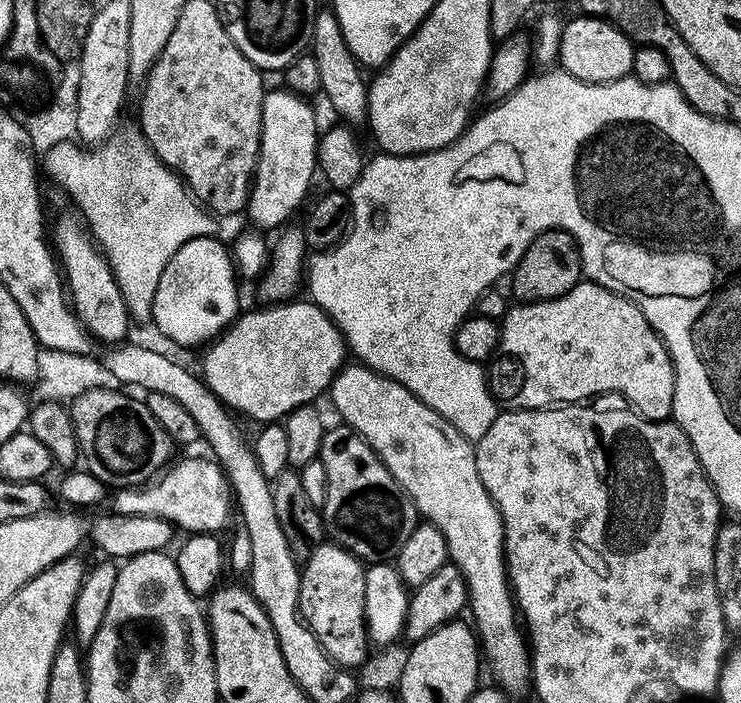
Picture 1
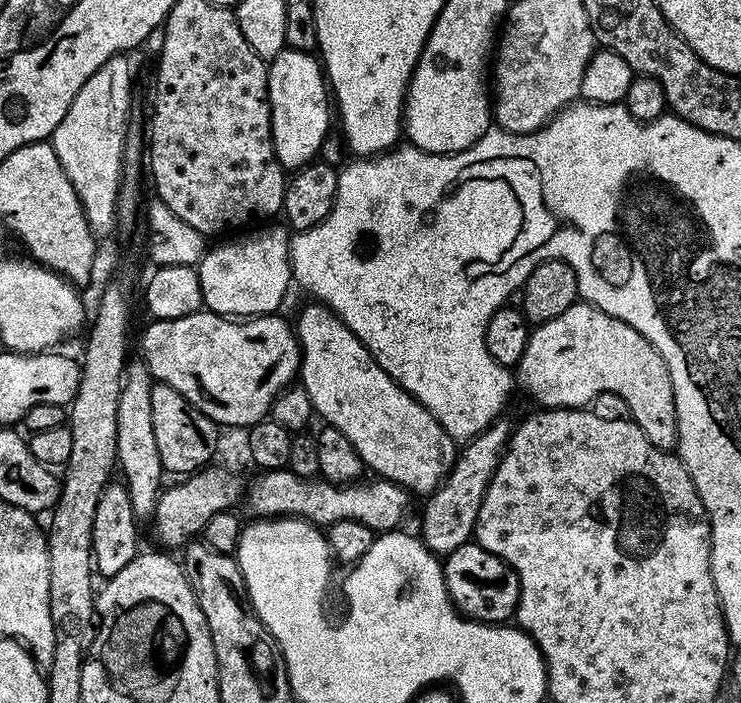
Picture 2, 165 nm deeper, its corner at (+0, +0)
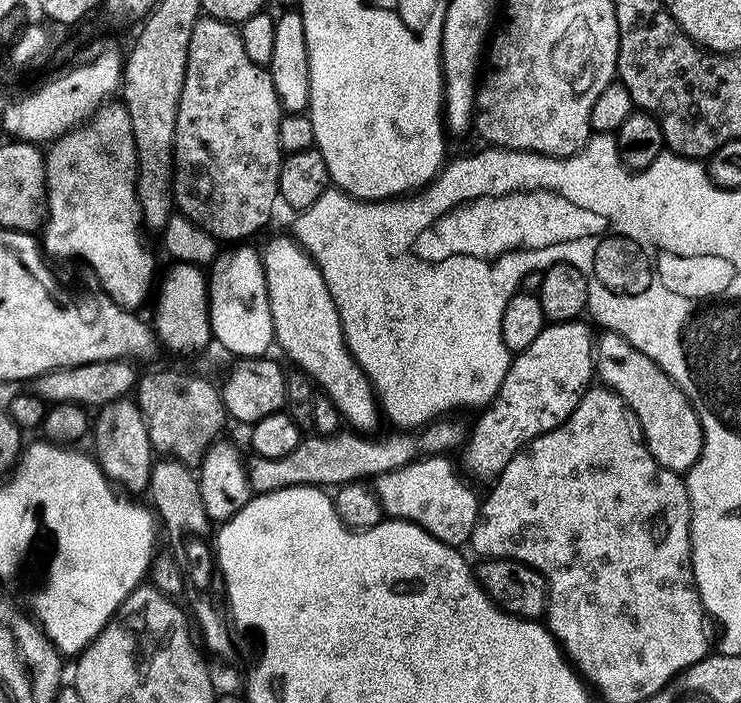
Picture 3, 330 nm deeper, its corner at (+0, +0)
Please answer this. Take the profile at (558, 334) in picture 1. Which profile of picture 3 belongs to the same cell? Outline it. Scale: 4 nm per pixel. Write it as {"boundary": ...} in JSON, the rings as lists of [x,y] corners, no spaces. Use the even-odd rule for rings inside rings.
{"boundary":[[[601,331],[594,355],[595,375],[599,383],[617,392],[634,413],[642,439],[652,457],[666,470],[686,474],[698,462],[704,446],[700,419],[687,394],[654,361],[646,358],[642,350],[630,346],[630,342],[626,342],[626,338],[617,332]]]}

